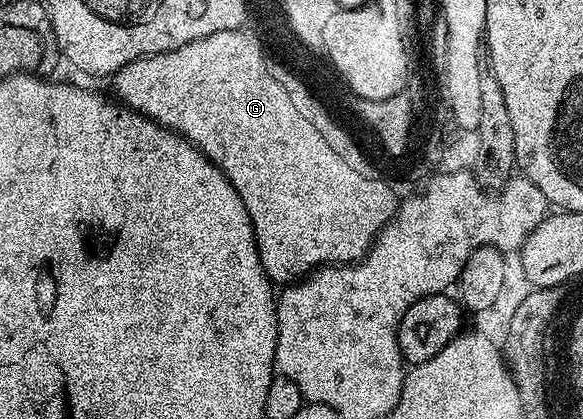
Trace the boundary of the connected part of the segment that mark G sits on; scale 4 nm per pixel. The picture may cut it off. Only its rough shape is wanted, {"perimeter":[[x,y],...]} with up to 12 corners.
{"perimeter":[[253,34],[123,66],[120,103],[247,206],[274,285],[373,247]]}

